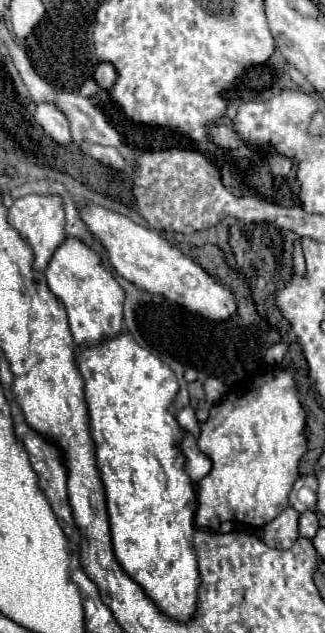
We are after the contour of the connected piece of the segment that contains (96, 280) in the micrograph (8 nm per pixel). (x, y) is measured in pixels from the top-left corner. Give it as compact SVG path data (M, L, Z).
M66 237L66 241L52 255L44 273L50 291L64 303L68 311L70 331L76 345L84 347L96 343L102 337L112 337L122 331L124 291L114 275L102 265L102 257L82 239Z

